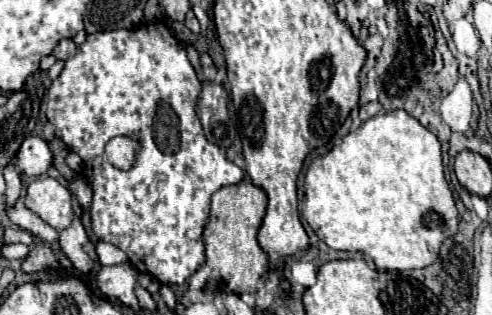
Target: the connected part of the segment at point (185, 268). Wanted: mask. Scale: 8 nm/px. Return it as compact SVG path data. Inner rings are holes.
M150 22L134 30L96 32L86 36L76 56L68 58L60 76L52 82L46 102L46 118L56 126L56 136L84 160L82 176L94 190L92 228L94 234L124 250L132 266L154 276L160 284L186 284L186 280L204 264L204 228L210 216L210 198L222 186L238 184L242 170L226 160L222 148L206 142L200 118L196 114L202 84L192 68L186 50L172 36L166 24ZM142 134L142 162L136 162L136 174L128 178L122 170L104 162L104 144L114 136Z

